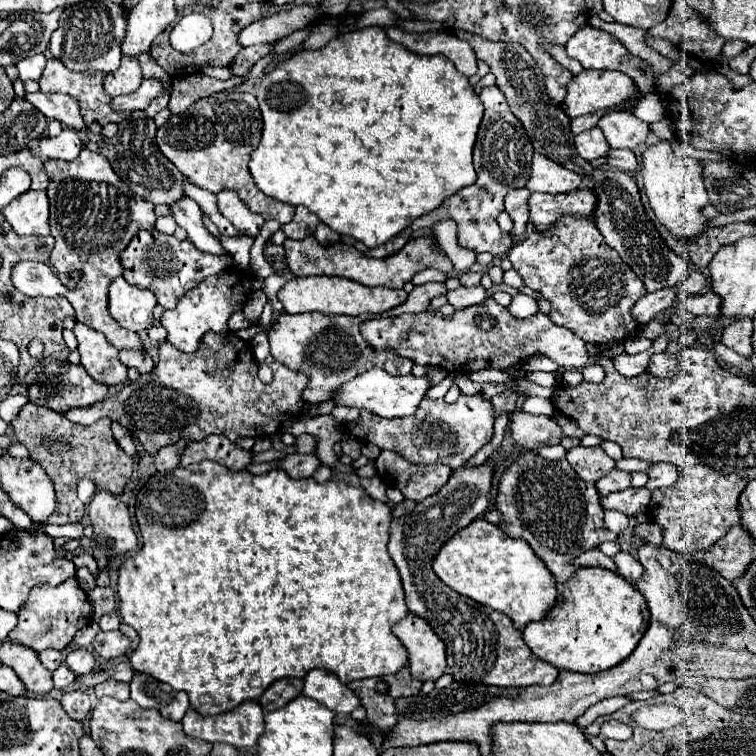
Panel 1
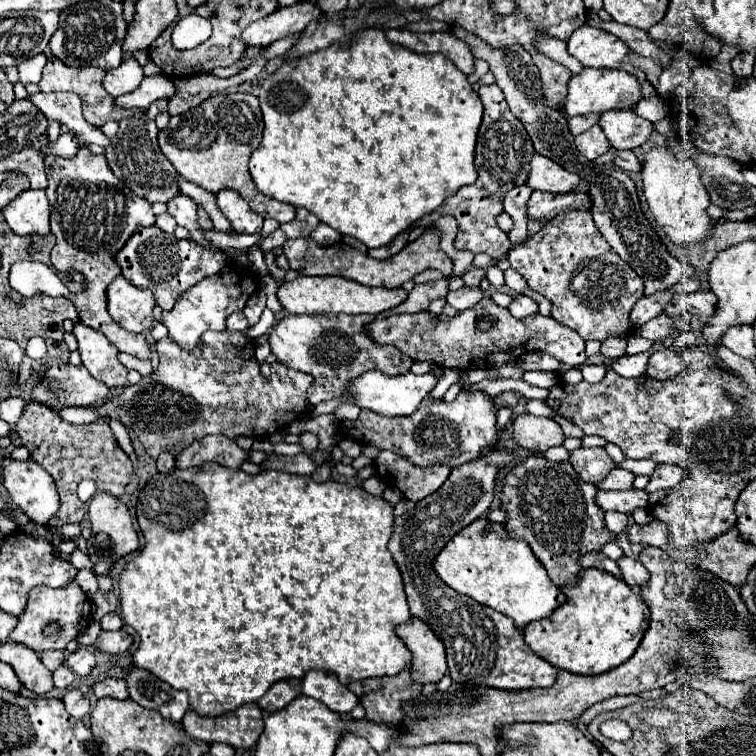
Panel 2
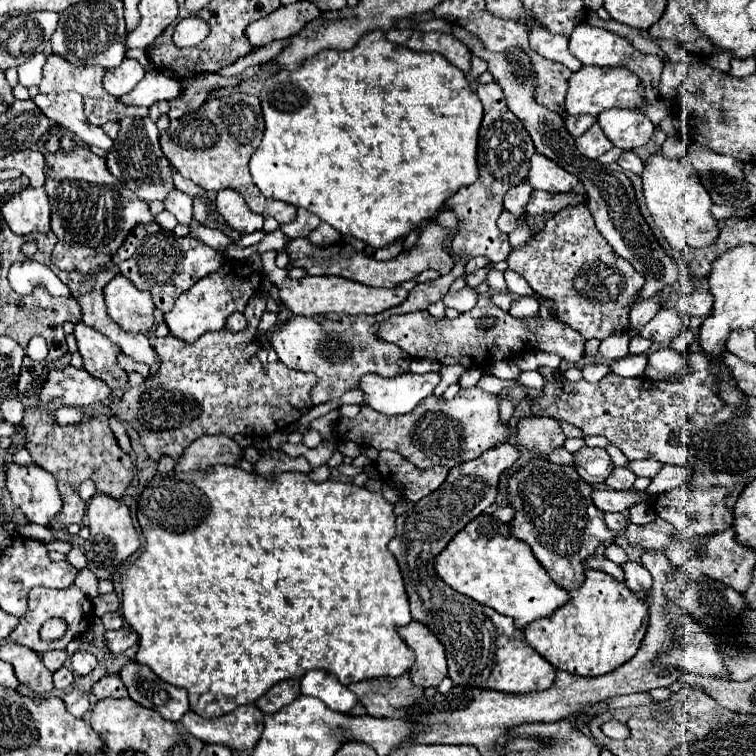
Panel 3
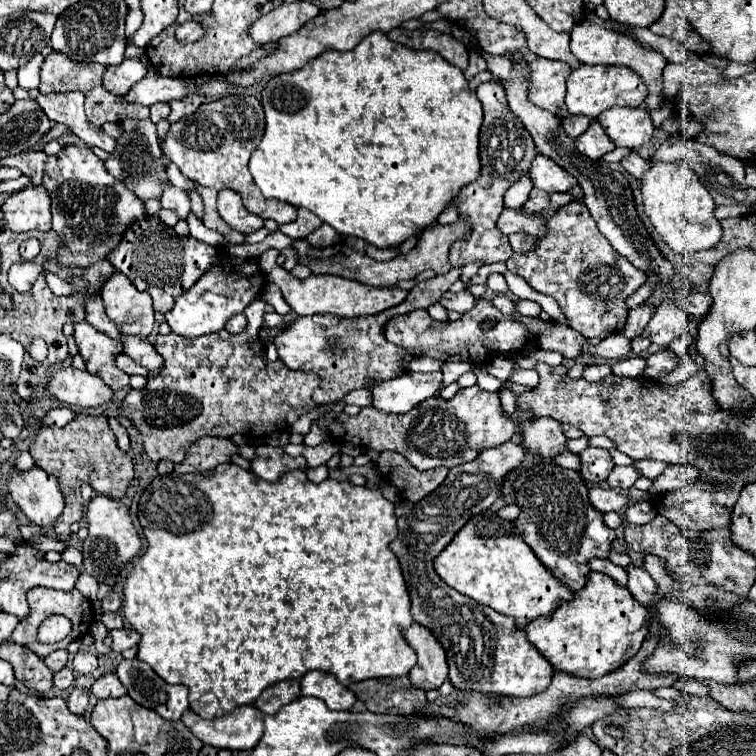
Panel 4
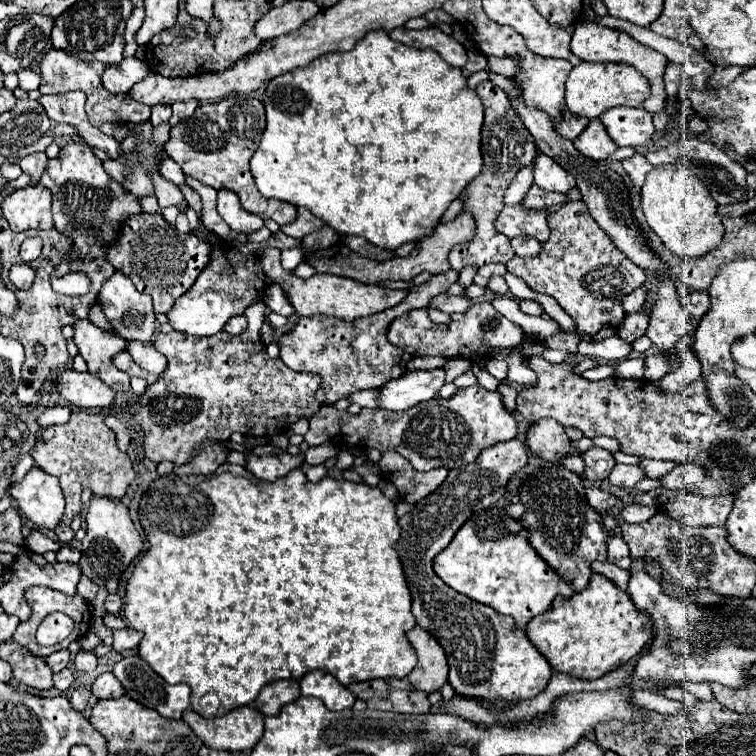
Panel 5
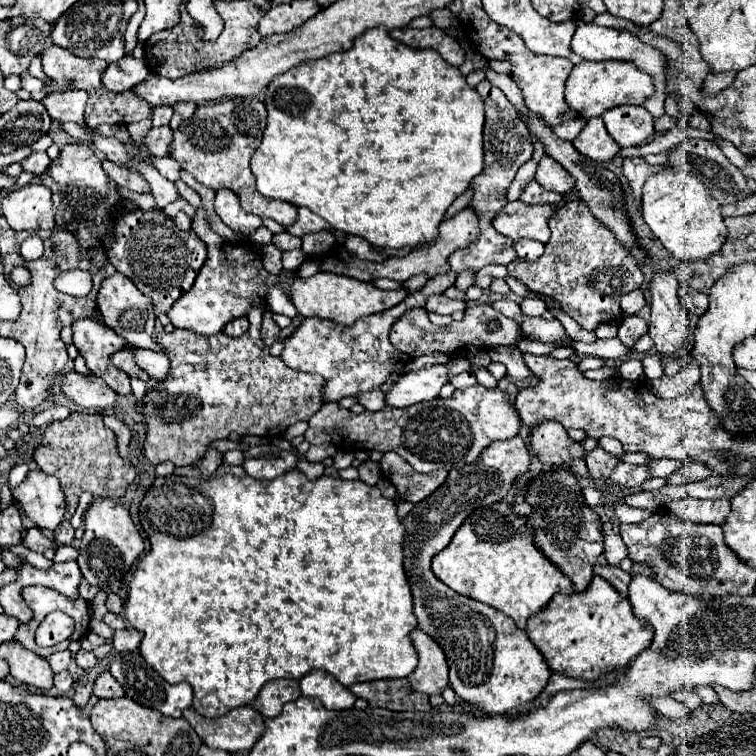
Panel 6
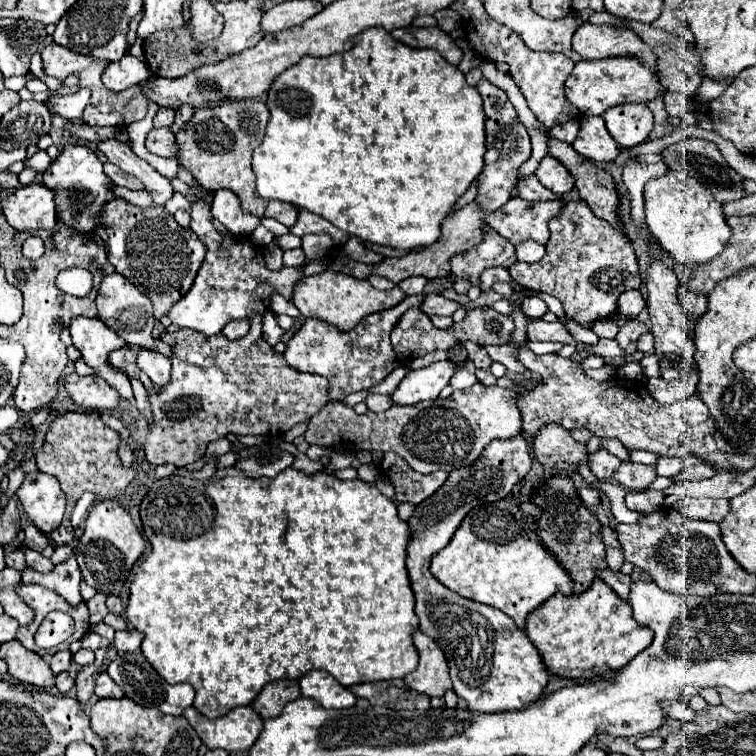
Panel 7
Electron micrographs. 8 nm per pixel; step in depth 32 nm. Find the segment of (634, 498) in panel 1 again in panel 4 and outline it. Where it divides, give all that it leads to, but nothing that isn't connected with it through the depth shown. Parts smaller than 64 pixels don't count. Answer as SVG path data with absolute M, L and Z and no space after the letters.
M592 486L588 490L588 496L590 496L590 504L600 512L622 512L628 506L628 498L622 494L616 494L614 490Z

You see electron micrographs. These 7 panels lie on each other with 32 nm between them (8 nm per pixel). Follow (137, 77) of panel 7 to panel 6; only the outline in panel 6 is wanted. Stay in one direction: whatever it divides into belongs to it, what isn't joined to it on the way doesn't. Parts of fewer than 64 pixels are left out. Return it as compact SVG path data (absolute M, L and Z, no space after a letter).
M124 56L116 64L108 64L106 72L102 74L102 82L112 92L124 92L144 82L148 74L150 70L144 60L138 60L134 56Z

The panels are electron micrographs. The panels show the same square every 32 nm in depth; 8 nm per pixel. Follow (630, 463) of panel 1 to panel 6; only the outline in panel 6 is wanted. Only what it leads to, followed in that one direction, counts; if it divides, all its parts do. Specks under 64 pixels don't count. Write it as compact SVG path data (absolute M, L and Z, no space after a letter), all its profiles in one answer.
M660 458L660 460L652 460L648 466L652 466L652 476L662 476L668 478L672 472L676 472L680 468L680 460L670 460L670 458Z

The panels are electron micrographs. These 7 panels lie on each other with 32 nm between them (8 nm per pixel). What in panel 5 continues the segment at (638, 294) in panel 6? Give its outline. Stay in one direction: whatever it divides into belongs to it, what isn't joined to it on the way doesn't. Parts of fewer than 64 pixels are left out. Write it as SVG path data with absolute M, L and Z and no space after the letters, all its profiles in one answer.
M638 288L638 290L630 292L628 296L624 296L624 298L622 298L624 312L626 312L626 314L638 312L638 310L644 306L644 300L646 300L646 288Z

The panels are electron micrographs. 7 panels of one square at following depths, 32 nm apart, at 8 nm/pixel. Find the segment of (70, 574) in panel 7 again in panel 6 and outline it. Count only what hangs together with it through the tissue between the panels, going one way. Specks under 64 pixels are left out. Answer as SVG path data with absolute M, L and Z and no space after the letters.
M76 562L54 564L50 570L40 572L34 566L26 564L18 570L18 580L32 580L32 584L42 584L46 588L56 588L56 592L64 594L68 600L78 600L78 584L82 580L80 568Z

